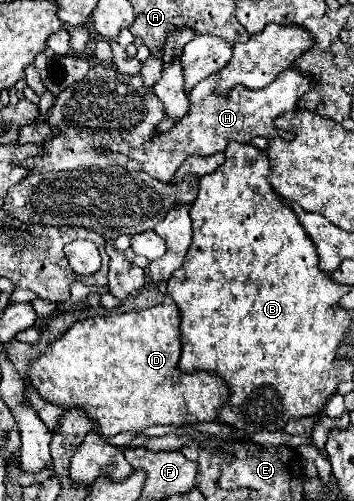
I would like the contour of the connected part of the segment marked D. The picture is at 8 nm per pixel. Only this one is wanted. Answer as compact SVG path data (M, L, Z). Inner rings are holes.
M165 302L147 310L131 310L125 314L95 316L75 322L61 338L53 340L47 352L39 354L29 366L31 386L49 402L63 410L79 408L97 424L99 436L115 436L119 432L139 432L155 424L197 424L217 420L219 406L227 400L227 384L209 372L181 372L177 368L181 354L179 310L173 302Z

